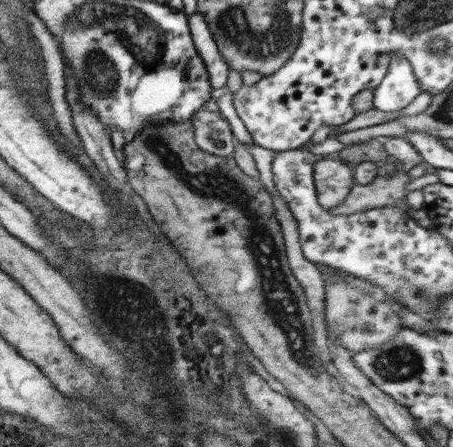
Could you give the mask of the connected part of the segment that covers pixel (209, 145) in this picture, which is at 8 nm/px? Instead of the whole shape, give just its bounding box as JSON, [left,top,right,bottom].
[190,99,236,156]

